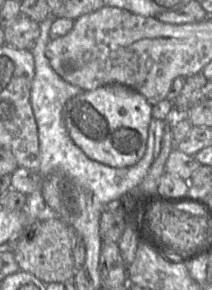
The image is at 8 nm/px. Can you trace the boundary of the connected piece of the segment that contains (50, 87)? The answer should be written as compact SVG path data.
M49 17L40 23L40 35L30 50L35 63L35 75L30 92L30 103L38 127L40 169L39 174L43 178L60 172L75 184L90 191L94 197L105 206L111 206L115 202L122 201L128 191L136 188L149 171L154 156L154 119L151 120L147 148L144 156L133 166L115 168L104 165L90 159L73 142L65 126L62 111L66 102L74 96L84 92L83 89L65 82L50 66L45 55L45 49L49 41L49 30L53 18Z

